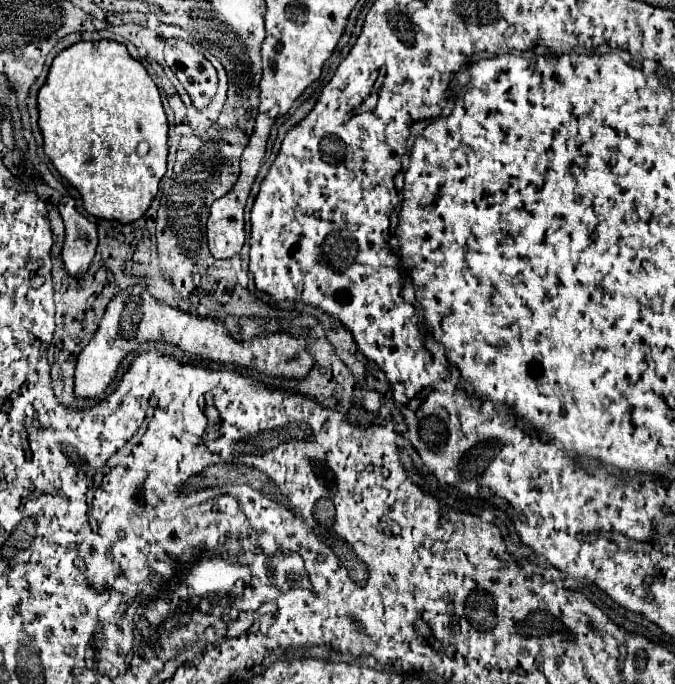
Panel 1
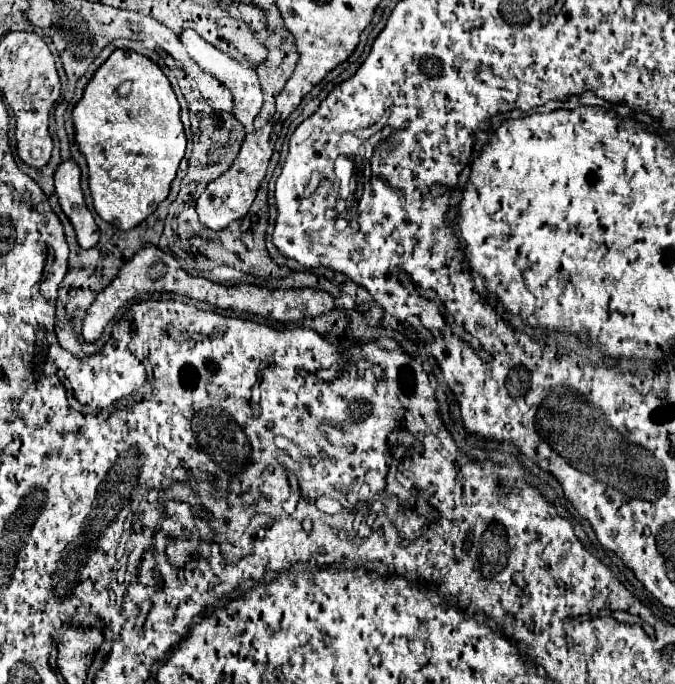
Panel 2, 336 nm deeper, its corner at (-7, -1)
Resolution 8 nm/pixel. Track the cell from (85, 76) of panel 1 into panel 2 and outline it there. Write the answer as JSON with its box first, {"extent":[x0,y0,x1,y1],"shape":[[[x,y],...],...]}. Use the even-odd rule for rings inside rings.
{"extent":[73,49,185,231],"shape":[[[115,49],[87,83],[81,101],[73,109],[73,121],[77,145],[89,165],[89,187],[97,215],[125,231],[137,227],[169,195],[171,181],[175,179],[185,153],[185,131],[179,117],[179,101],[169,79],[149,57],[135,51]],[[125,81],[131,81],[131,93],[125,99],[119,99],[117,87]]]}

